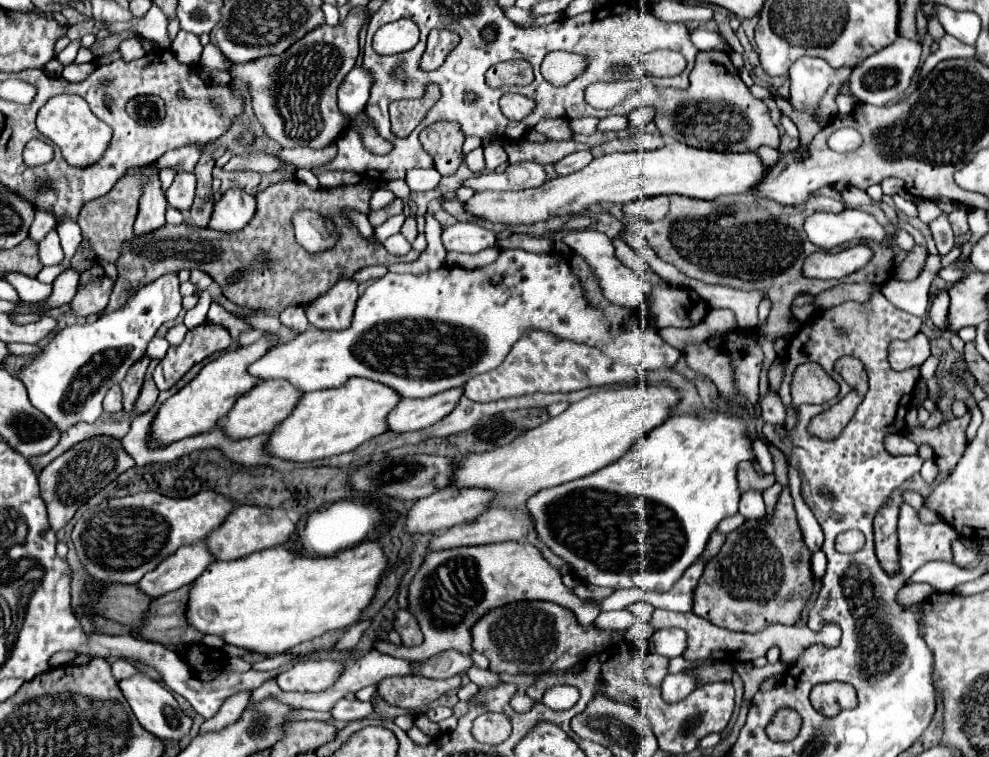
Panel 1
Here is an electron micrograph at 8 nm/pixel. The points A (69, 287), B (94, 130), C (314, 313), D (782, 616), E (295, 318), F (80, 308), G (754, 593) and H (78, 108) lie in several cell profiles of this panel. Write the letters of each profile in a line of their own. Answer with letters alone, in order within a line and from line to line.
A
B H
C
D G
E
F

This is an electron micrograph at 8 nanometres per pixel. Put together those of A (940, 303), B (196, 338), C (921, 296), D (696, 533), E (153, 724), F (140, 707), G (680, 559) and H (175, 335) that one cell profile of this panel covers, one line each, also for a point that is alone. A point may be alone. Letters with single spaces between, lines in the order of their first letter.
A
B
C
D G
E F
H

